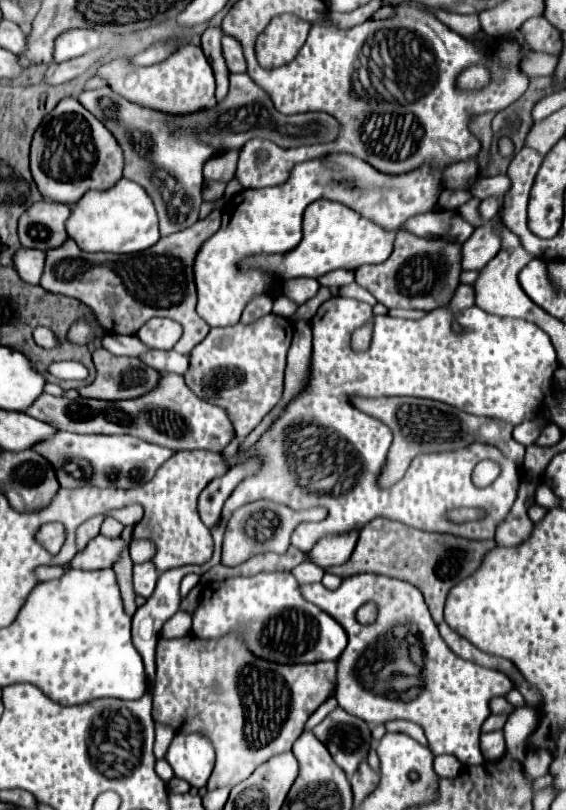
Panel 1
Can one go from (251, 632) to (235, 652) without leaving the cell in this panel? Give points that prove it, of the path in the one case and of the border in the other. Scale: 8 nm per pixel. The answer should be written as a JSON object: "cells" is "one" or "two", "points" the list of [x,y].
{"cells":"two","points":[[211,640],[222,639],[230,634],[238,634],[243,640],[244,646],[247,646],[247,649],[255,657],[265,660]]}

